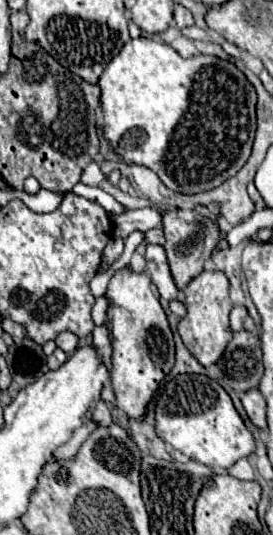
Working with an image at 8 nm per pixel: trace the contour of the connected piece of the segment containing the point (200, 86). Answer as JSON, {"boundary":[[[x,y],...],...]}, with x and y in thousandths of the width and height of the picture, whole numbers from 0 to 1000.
{"boundary":[[[553,71],[473,75],[399,116],[363,146],[370,206],[385,217],[385,258],[407,262],[436,295],[553,314],[590,340],[670,363],[722,363],[817,344],[861,329],[919,292],[934,258],[934,164],[897,138],[839,112],[714,101],[663,108],[604,79]]]}

